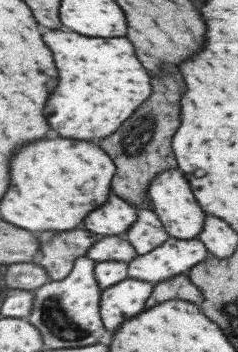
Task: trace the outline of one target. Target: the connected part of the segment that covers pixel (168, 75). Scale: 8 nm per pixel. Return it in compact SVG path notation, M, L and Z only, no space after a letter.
M166 65L162 77L152 79L152 95L124 121L114 133L98 141L98 146L114 161L116 175L112 177L113 193L131 205L144 205L148 201L148 185L152 179L168 169L177 168L172 141L180 127L180 99L184 95L184 77L174 65Z

